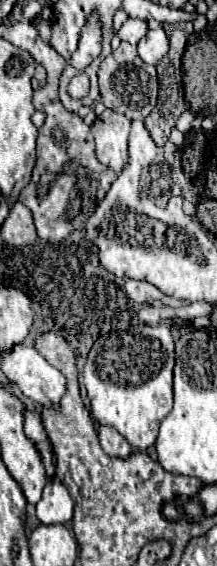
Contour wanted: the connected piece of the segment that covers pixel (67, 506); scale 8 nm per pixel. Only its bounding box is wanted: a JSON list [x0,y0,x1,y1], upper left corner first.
[36,479,74,525]

